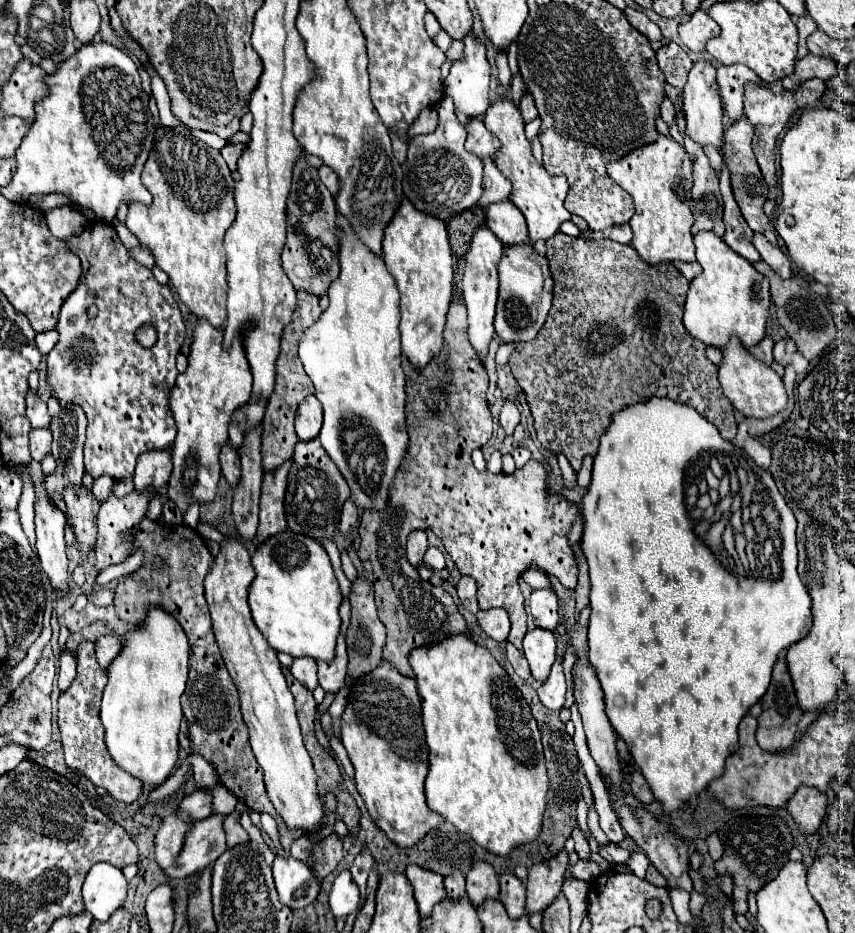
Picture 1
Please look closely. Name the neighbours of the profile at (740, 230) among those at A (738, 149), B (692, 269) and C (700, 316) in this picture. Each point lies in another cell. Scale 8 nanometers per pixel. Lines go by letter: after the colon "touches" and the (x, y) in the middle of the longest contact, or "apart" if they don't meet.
A: touches (736, 201)
B: apart
C: touches (736, 251)

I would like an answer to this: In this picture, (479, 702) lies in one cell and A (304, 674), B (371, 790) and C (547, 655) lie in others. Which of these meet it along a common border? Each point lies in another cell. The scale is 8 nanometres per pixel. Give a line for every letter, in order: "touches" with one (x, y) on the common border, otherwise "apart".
A: apart
B: touches (427, 752)
C: apart

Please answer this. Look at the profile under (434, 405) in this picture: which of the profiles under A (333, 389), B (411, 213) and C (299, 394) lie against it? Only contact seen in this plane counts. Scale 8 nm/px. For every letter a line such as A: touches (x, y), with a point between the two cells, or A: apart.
A: touches (408, 440)
B: touches (441, 345)
C: apart

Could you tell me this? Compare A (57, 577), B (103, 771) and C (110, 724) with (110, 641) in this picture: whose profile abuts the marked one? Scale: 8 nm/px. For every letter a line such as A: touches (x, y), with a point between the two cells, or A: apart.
A: apart
B: touches (96, 658)
C: touches (117, 653)

